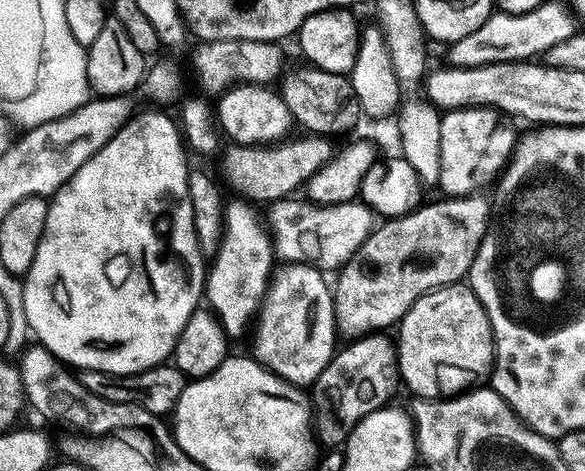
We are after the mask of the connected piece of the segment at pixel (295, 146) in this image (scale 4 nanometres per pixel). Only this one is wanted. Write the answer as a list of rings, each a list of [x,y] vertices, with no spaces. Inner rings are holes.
[[[311,133],[305,139],[281,141],[275,145],[228,145],[220,159],[220,175],[223,186],[233,191],[233,196],[249,204],[264,203],[271,205],[278,199],[287,199],[307,184],[308,178],[324,168],[334,154],[333,140]]]

